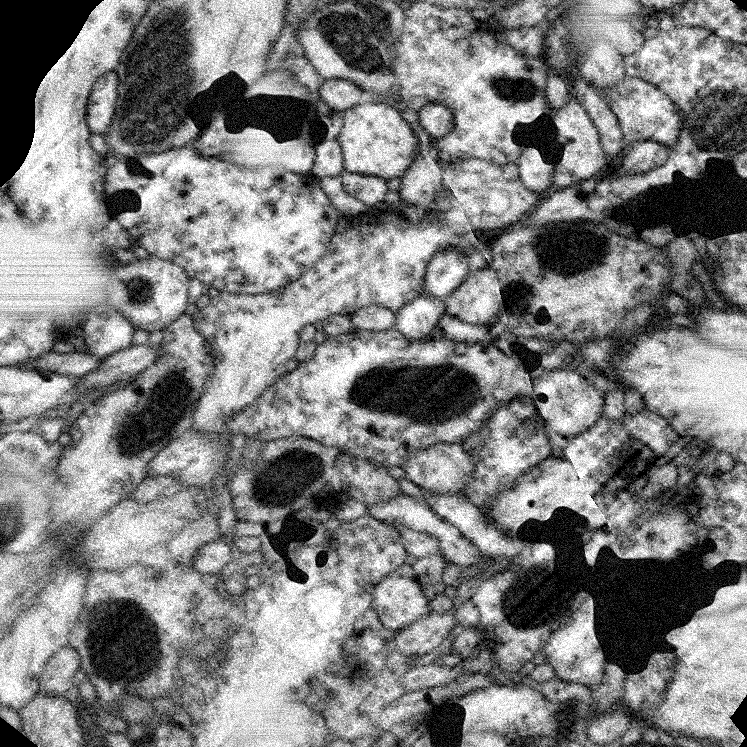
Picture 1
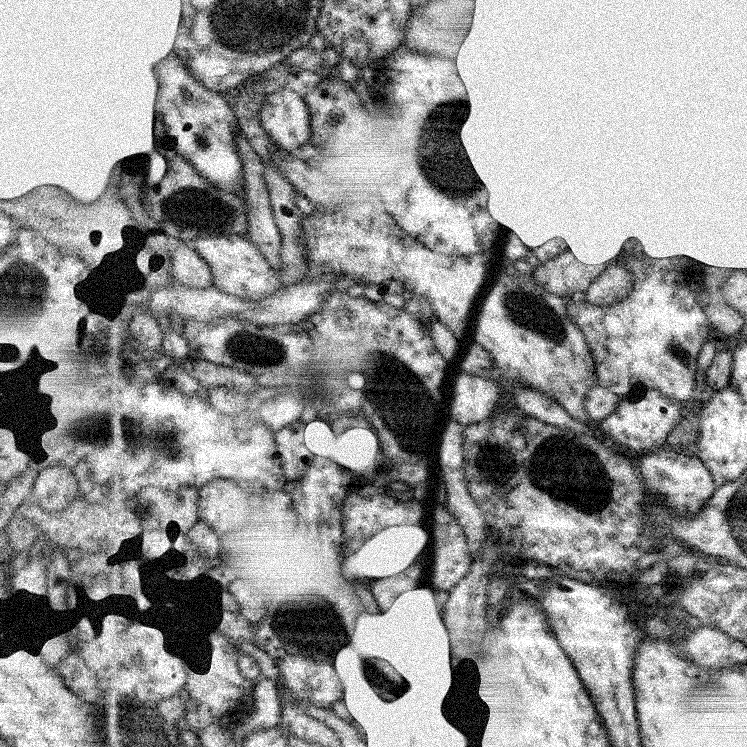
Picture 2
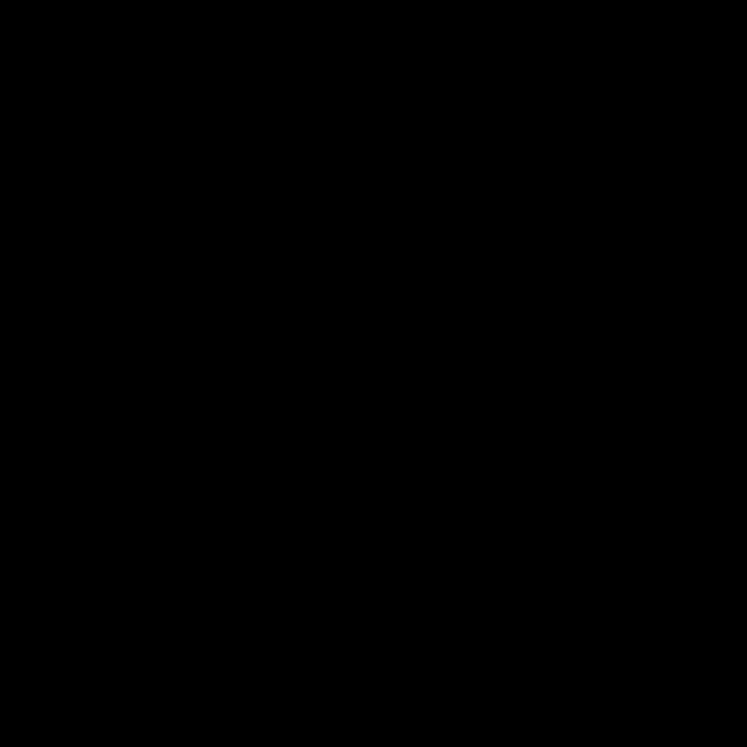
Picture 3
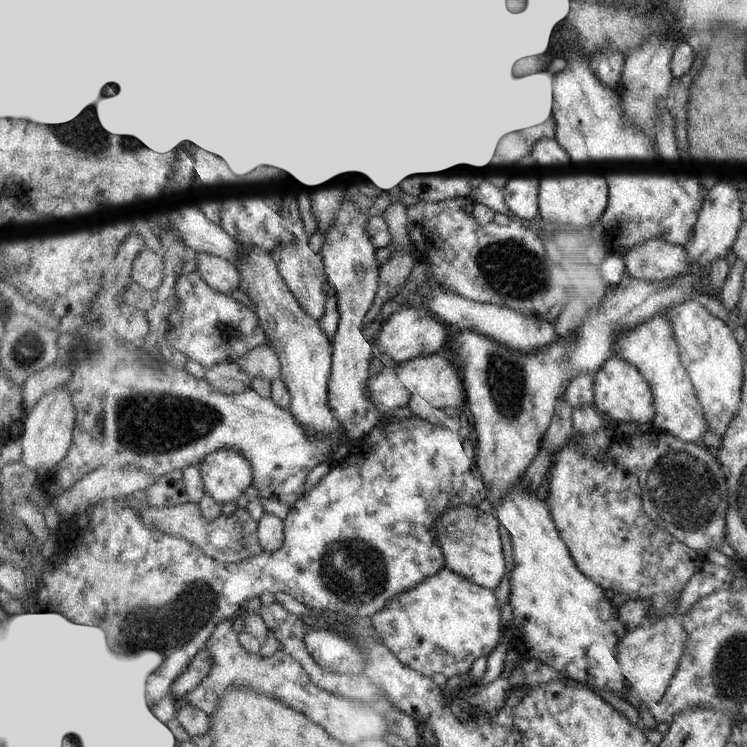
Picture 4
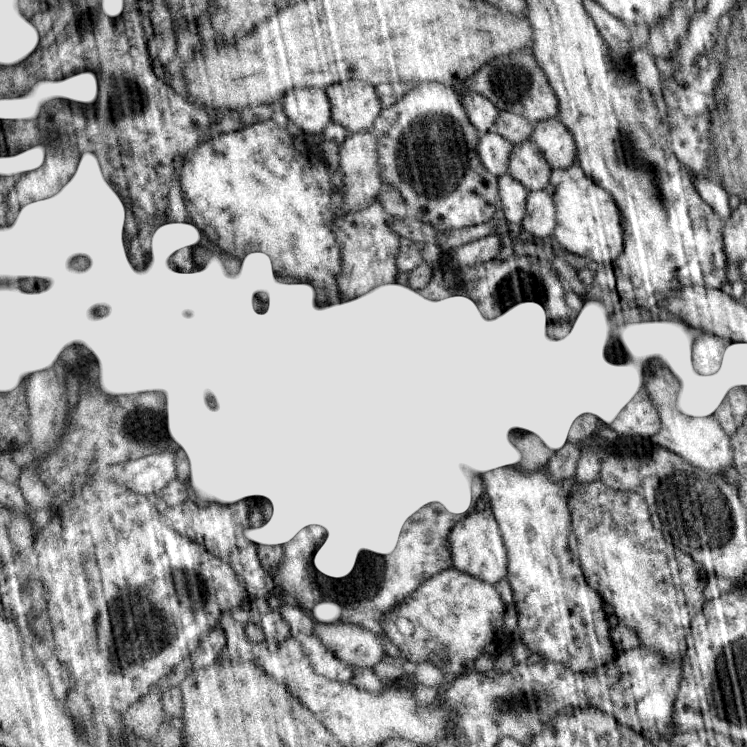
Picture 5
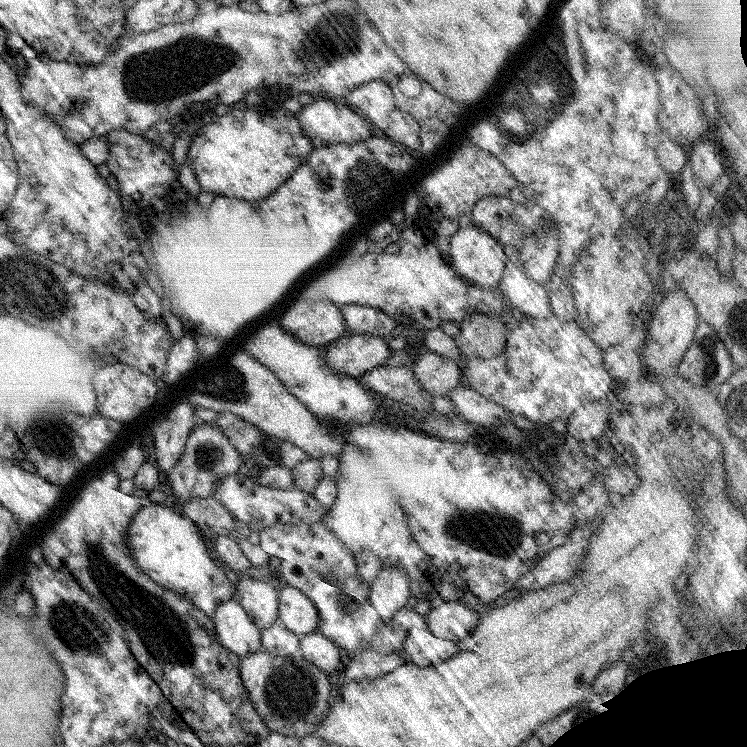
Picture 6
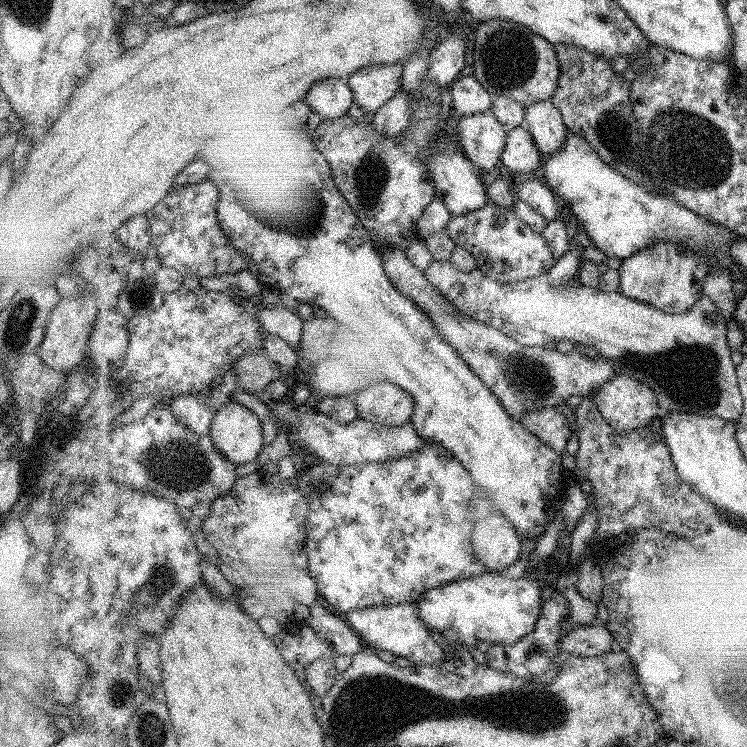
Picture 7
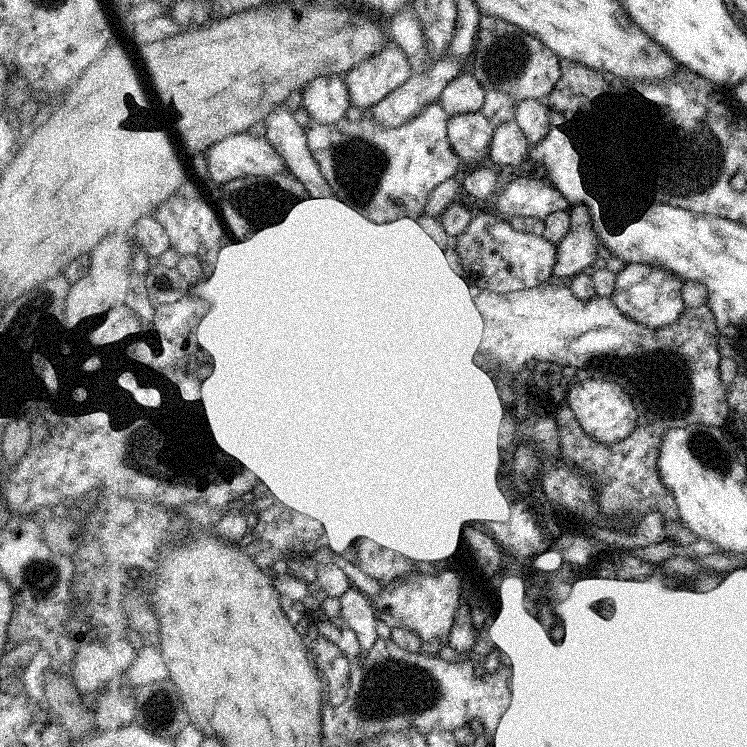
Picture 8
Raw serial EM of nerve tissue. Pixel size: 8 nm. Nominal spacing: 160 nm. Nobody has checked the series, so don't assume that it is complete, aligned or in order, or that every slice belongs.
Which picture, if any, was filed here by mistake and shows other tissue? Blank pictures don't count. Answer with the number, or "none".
none

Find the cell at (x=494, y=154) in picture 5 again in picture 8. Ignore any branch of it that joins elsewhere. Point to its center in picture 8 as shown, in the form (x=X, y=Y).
(x=472, y=136)

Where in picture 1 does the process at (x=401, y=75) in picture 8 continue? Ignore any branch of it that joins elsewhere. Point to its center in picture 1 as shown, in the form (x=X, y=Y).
(x=153, y=292)

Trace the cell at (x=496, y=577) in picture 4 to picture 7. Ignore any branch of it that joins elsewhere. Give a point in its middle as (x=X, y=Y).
(x=498, y=543)

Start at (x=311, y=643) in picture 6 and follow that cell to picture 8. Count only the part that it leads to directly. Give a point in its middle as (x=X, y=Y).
(x=465, y=95)

